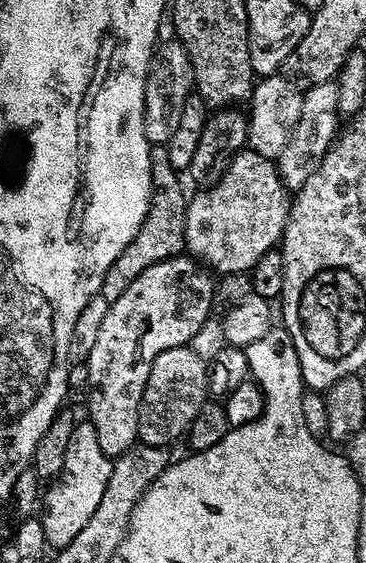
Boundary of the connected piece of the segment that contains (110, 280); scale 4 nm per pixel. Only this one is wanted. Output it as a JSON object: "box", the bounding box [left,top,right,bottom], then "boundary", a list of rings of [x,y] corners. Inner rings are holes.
{"box":[100,146,190,304],"boundary":[[[165,146],[151,147],[152,158],[152,182],[154,193],[150,199],[150,209],[146,215],[144,226],[138,232],[136,239],[116,258],[112,270],[106,272],[104,286],[100,295],[107,299],[109,304],[120,302],[120,298],[128,291],[128,286],[144,274],[144,270],[152,270],[160,262],[179,259],[187,251],[186,223],[188,222],[188,210],[190,200],[186,196],[186,188],[182,185],[183,177],[172,166],[172,158],[168,158],[168,150]]]}

